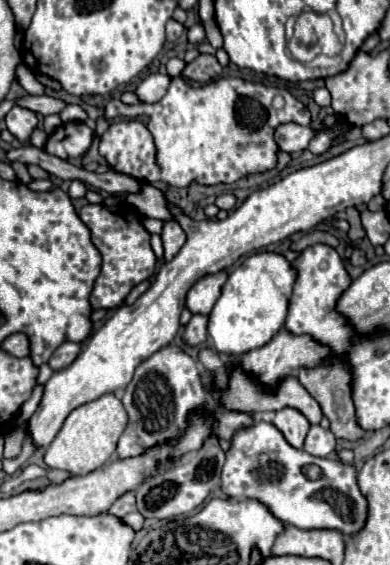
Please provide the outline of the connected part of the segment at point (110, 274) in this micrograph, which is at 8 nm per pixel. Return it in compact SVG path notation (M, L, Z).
M85 204L79 212L79 218L91 230L91 240L103 256L101 274L95 280L91 292L93 308L115 308L121 306L125 296L131 292L133 282L143 282L155 272L155 254L151 248L151 232L143 226L141 214L129 206L103 206L103 204Z

